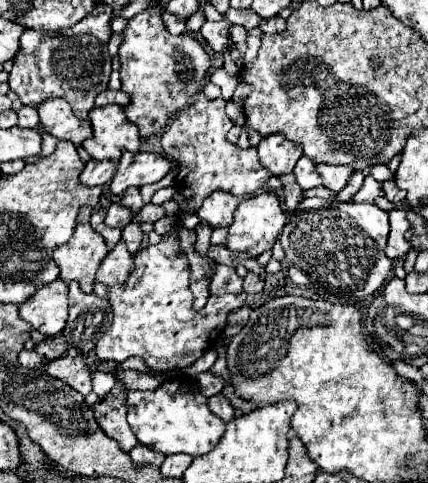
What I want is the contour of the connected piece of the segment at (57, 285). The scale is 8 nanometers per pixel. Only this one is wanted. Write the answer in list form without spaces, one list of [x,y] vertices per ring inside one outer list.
[[[55,279],[19,305],[19,315],[45,337],[59,335],[67,321],[67,291],[67,283],[63,279]]]

